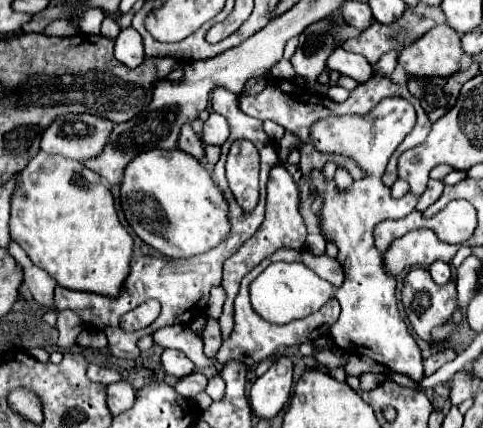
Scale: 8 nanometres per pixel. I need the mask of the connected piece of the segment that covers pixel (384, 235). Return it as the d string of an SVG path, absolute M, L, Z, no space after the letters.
M413 210L413 214L409 214L407 218L401 218L401 220L383 220L375 226L375 232L373 232L375 248L379 252L385 252L387 244L391 244L395 238L401 238L401 236L405 236L405 232L411 232L411 230L423 228L423 226L425 226L425 220L423 220L421 212L417 212L417 210Z

